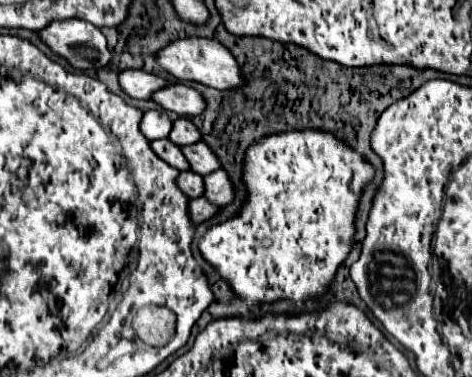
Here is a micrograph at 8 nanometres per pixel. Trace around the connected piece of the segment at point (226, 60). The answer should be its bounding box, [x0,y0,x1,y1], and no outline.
[159,38,245,90]

